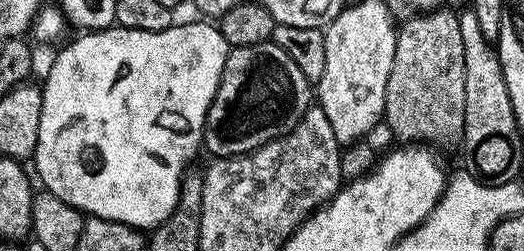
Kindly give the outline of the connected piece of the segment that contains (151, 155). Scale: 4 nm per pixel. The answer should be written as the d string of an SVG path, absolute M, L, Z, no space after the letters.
M205 19L189 21L186 25L174 23L163 31L139 31L110 27L86 32L78 41L70 43L66 49L57 53L49 74L43 80L43 111L39 115L39 143L35 147L31 161L37 164L37 173L46 190L54 193L63 203L80 209L91 217L102 217L119 223L127 223L132 229L152 231L162 225L177 209L177 201L181 198L181 179L187 172L189 160L202 148L205 139L205 120L207 111L215 99L215 91L219 87L219 79L223 75L223 63L227 63L227 55L231 46L225 42L220 28Z

